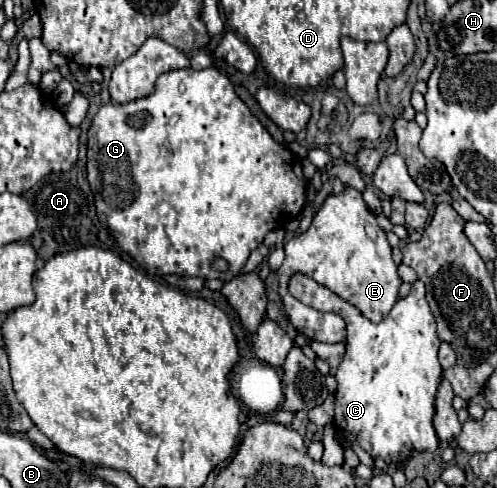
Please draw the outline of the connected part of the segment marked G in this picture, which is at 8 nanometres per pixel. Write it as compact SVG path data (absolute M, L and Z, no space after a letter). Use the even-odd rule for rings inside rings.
M217 68L207 70L171 70L157 78L153 94L125 102L125 104L105 104L99 108L99 112L93 118L93 124L89 128L89 140L87 140L87 180L91 186L91 192L95 196L95 208L99 222L111 232L111 236L117 240L119 248L125 250L141 270L153 276L163 274L179 274L179 276L199 276L199 278L219 278L219 280L231 280L235 274L243 268L247 262L251 250L255 250L259 244L263 244L263 238L267 232L275 228L283 228L287 222L297 218L305 204L305 188L307 180L301 172L301 162L297 156L289 154L287 148L277 144L269 132L259 124L259 120L249 112L249 108L243 104L243 100L235 94L235 88L231 80L221 74ZM223 258L229 264L229 272L217 272L213 270L213 260Z

